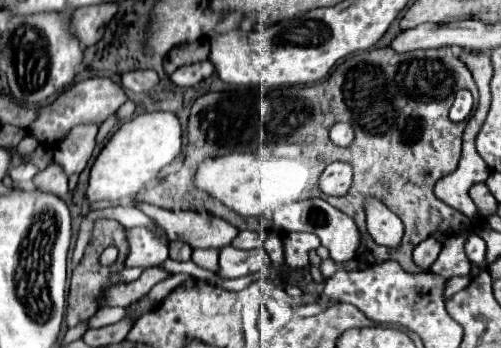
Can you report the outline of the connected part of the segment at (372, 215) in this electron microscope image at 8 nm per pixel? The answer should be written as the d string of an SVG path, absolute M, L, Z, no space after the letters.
M369 196L365 200L365 214L367 214L367 224L369 224L369 234L383 238L381 244L397 246L401 242L403 222L381 200Z

